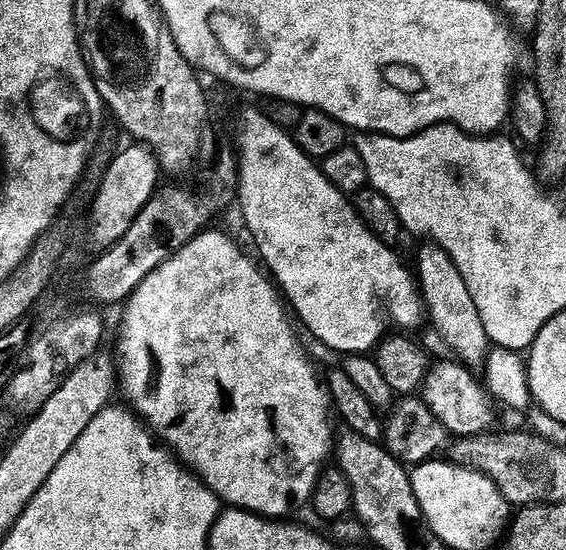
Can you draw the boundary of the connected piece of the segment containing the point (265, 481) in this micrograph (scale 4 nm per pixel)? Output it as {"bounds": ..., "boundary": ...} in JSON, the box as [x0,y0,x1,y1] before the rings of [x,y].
{"bounds":[117,230,333,521],"boundary":[[[211,230],[200,231],[179,251],[171,253],[167,260],[159,268],[153,269],[126,299],[122,308],[123,320],[119,323],[117,387],[120,392],[123,390],[123,395],[127,398],[126,406],[143,420],[147,430],[164,444],[188,471],[198,475],[207,484],[207,488],[228,508],[250,511],[253,515],[262,515],[264,519],[279,521],[286,516],[283,514],[294,503],[304,508],[310,504],[321,478],[319,463],[332,458],[333,400],[331,392],[327,390],[321,375],[315,372],[315,367],[311,364],[298,333],[295,332],[296,324],[285,306],[284,296],[275,280],[254,258],[251,260],[225,232]]]}

